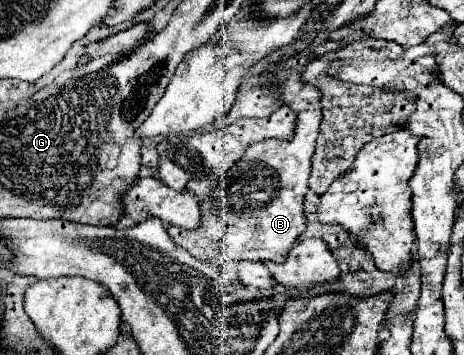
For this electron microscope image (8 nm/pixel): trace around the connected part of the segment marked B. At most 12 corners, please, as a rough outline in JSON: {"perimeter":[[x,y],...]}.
{"perimeter":[[280,75],[292,141],[250,145],[230,185],[202,201],[176,245],[240,285],[238,261],[286,261],[304,195],[322,93]]}

